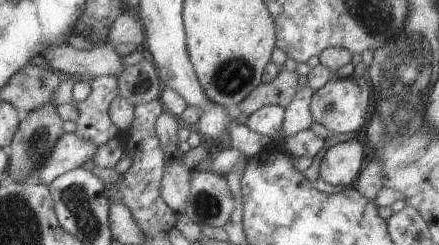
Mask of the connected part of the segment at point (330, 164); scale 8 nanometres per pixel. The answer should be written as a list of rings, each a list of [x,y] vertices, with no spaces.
[[[361,138],[346,140],[328,147],[319,164],[319,178],[331,185],[354,185],[362,168],[364,144]]]

